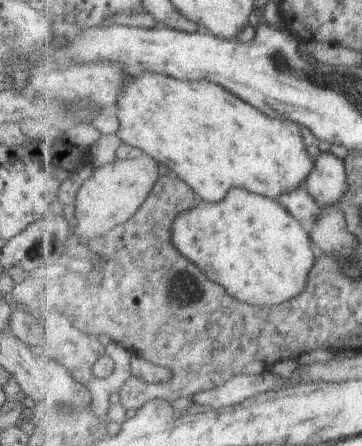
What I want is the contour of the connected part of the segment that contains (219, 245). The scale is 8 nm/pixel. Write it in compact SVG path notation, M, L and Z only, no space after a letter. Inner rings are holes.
M234 188L233 190L230 190L226 199L218 203L199 201L198 204L196 204L196 207L191 208L176 218L175 224L173 225L172 237L177 250L190 259L190 261L194 261L194 263L196 263L196 265L198 265L212 281L216 281L216 283L220 283L222 287L226 287L228 293L234 295L238 301L250 303L250 305L254 307L285 305L294 298L297 298L298 295L306 289L306 286L308 286L309 275L312 273L313 267L316 265L319 256L309 229L304 226L298 218L294 217L280 201L273 200L272 198L260 194L255 194L244 188Z

